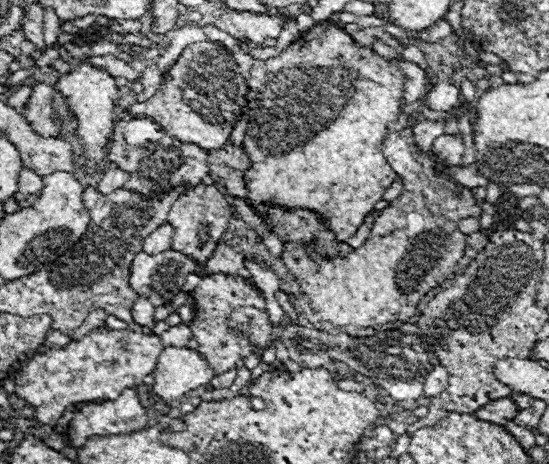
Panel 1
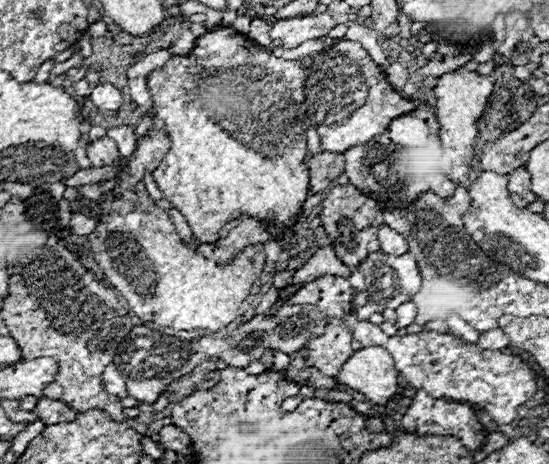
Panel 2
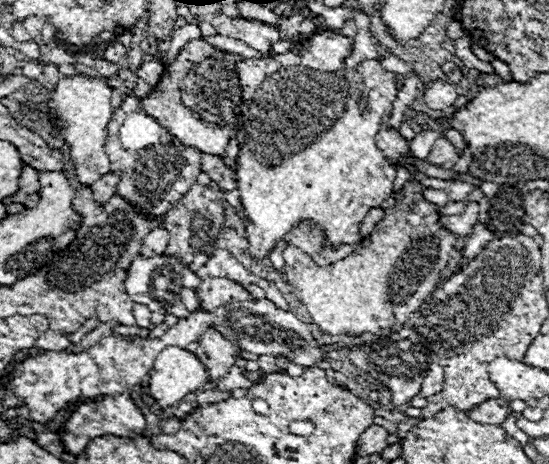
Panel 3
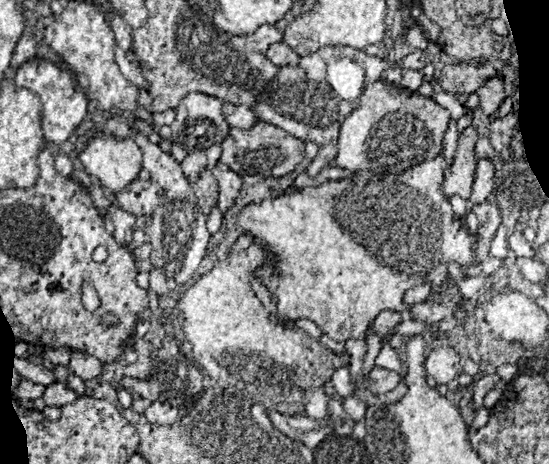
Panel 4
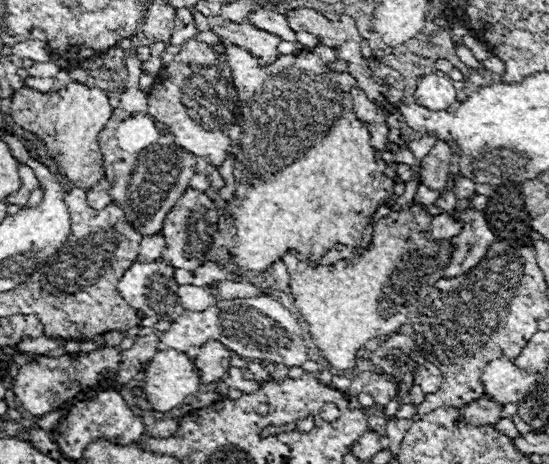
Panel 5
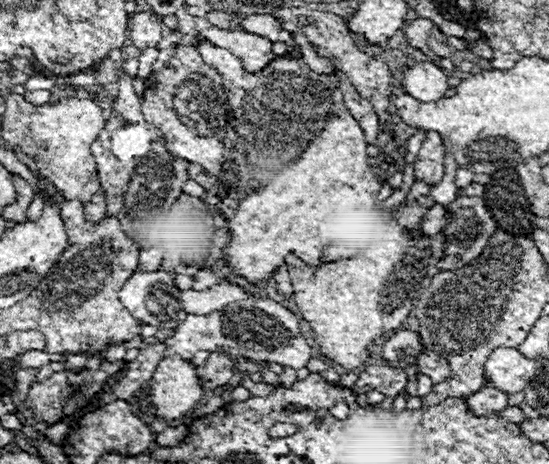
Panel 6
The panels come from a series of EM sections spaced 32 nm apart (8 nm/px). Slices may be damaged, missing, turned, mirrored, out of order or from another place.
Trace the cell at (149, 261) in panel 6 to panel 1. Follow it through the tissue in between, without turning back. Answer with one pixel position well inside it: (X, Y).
(161, 242)

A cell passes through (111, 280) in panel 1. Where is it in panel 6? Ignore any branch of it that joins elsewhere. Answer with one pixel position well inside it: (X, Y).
(78, 305)

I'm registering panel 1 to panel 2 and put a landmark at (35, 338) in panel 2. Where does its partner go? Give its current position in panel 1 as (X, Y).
(513, 338)

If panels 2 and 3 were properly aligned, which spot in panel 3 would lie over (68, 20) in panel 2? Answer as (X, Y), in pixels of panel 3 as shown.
(480, 20)

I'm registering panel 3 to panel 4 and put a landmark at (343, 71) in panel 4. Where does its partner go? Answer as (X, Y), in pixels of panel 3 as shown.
(130, 133)

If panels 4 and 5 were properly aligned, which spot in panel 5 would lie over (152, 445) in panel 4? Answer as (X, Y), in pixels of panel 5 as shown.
(459, 394)

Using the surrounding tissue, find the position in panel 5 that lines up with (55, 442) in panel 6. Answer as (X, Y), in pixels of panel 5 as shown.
(44, 429)

